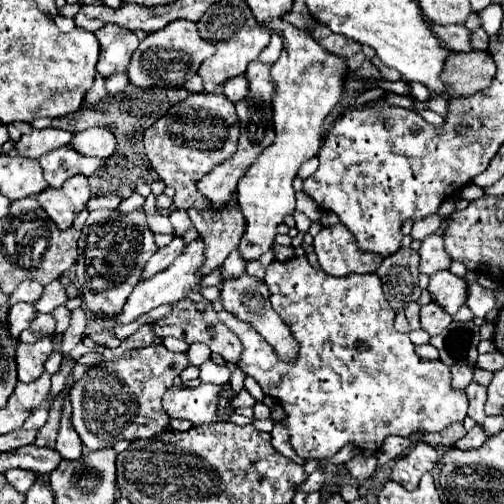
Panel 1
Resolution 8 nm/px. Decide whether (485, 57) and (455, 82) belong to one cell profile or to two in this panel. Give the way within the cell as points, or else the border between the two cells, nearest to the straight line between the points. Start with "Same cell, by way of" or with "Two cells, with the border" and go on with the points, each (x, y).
Same cell, by way of (468, 69)

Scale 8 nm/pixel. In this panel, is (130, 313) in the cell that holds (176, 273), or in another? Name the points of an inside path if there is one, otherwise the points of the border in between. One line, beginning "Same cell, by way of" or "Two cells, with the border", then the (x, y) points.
Same cell, by way of (147, 287)

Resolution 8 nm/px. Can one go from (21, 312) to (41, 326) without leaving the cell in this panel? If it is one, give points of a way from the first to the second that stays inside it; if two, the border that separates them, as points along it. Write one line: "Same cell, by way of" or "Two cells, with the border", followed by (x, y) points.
Two cells, with the border (19, 338), (20, 333), (23, 333), (24, 329), (28, 329), (30, 323), (32, 323), (33, 321), (33, 318), (36, 318), (39, 312)

